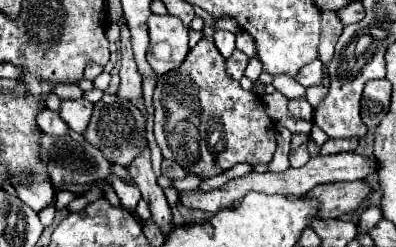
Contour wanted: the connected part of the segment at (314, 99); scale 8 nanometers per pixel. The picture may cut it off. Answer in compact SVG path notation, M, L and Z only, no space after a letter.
M324 67L324 81L322 81L322 85L308 89L308 103L316 109L324 101L326 93L328 93L328 73L326 73L326 67Z

